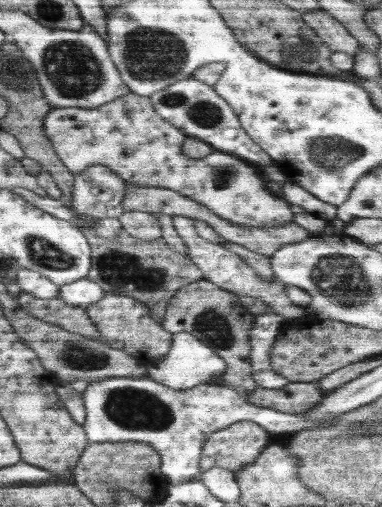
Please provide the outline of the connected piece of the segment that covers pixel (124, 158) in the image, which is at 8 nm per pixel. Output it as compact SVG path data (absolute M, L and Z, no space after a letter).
M130 92L94 109L53 105L43 120L43 131L47 133L49 141L53 143L53 149L57 151L63 165L75 176L85 171L93 163L97 163L111 168L127 182L139 186L163 187L175 190L187 198L193 198L195 202L207 206L212 214L223 221L243 226L243 228L267 230L267 228L275 228L279 224L294 222L291 205L265 186L266 176L258 166L253 164L249 166L249 164L245 164L245 160L217 149L200 159L187 157L181 149L187 137L186 134L167 120L163 120L153 108L149 97Z

